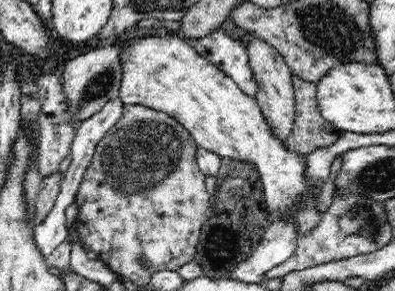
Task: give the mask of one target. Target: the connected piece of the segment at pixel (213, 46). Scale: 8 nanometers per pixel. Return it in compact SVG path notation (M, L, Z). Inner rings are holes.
M212 30L208 36L202 38L180 36L214 66L235 80L247 95L255 98L258 85L249 65L249 54L246 54L246 48L238 40L228 36L224 30Z

